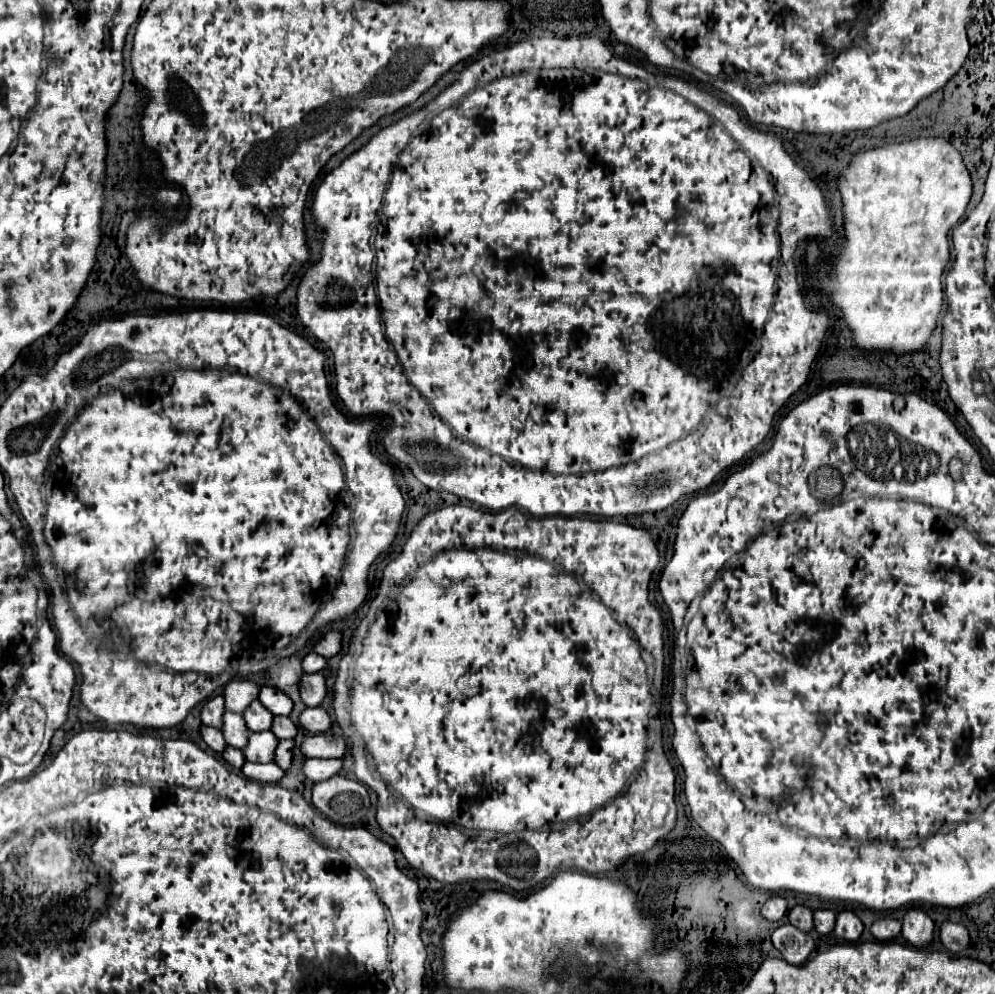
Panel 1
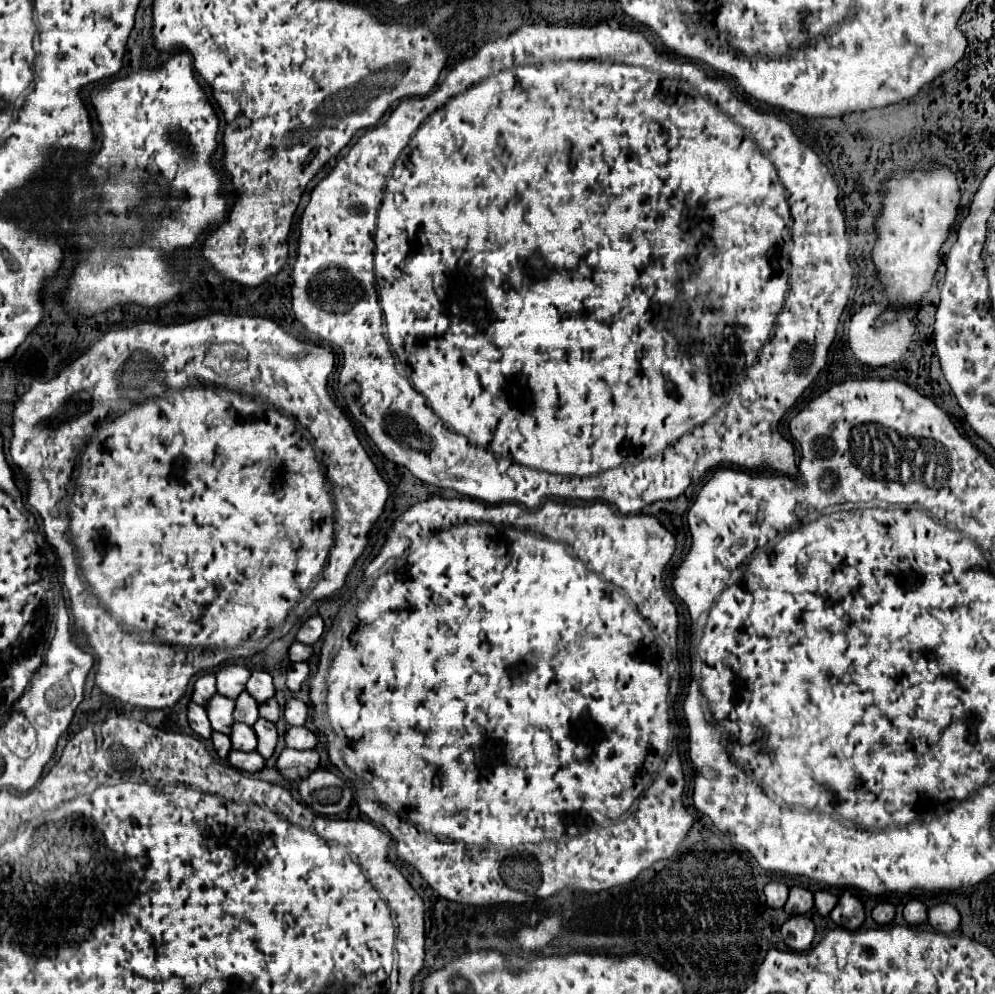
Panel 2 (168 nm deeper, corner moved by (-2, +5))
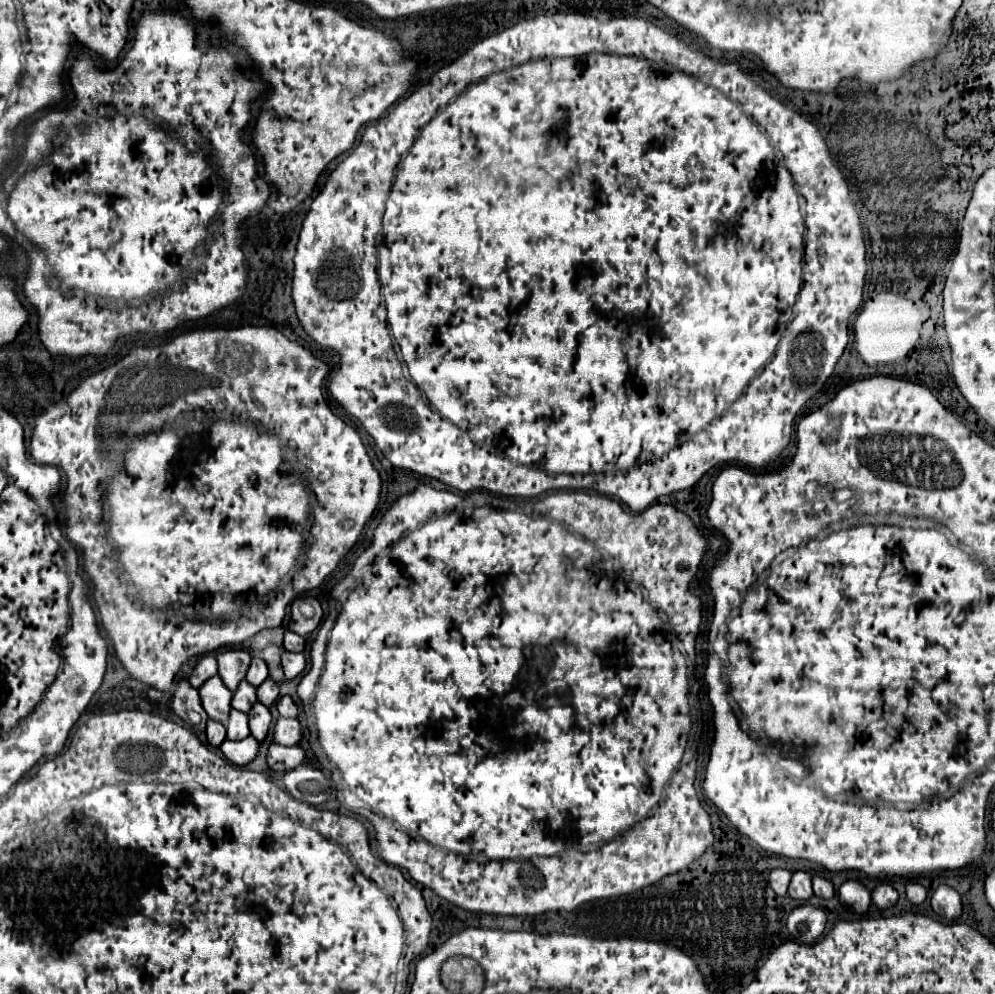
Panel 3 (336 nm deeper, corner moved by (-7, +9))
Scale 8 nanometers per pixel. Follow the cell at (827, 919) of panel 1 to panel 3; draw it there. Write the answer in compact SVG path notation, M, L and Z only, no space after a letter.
M816 876L816 878L812 878L812 882L814 882L814 894L816 896L820 896L820 898L832 898L834 896L834 886L828 880Z

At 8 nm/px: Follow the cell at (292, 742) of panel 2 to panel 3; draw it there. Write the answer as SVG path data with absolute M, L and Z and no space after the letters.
M280 718L274 728L274 740L282 746L298 746L302 740L302 724L300 720Z

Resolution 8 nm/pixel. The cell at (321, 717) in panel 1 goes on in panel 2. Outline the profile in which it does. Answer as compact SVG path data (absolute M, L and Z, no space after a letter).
M291 698L283 708L283 716L291 726L303 726L307 720L307 706L301 700Z

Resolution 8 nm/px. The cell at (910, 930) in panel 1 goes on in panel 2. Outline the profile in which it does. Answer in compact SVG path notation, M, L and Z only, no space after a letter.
M909 900L905 904L905 910L903 910L903 916L909 924L919 924L919 922L925 922L925 916L927 916L927 906L921 902L921 900Z

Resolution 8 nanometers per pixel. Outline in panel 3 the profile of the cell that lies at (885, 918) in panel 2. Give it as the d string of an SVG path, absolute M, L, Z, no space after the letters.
M880 884L874 892L872 892L872 902L878 908L892 908L898 902L898 892L890 886L890 884Z

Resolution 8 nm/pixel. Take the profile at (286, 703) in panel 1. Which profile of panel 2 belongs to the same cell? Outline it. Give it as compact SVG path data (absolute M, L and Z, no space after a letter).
M253 670L245 690L247 690L257 702L265 702L265 700L269 700L269 698L275 694L271 674L269 674L269 672L263 672L263 670Z

